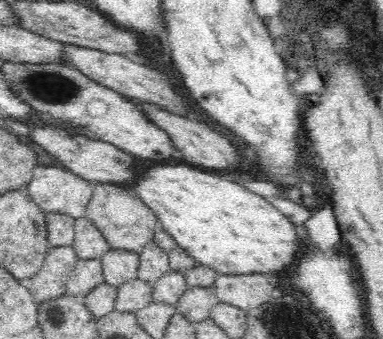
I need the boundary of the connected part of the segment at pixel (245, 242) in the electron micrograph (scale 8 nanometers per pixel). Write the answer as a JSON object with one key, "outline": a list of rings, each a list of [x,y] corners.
{"outline":[[[155,165],[145,175],[139,175],[129,188],[154,211],[163,229],[175,238],[177,246],[193,256],[200,265],[210,267],[221,275],[277,275],[293,267],[299,261],[299,255],[304,252],[301,251],[303,231],[297,233],[297,227],[290,219],[281,215],[277,208],[263,197],[219,175],[191,169],[187,165],[163,165],[163,169],[161,165]]]}

